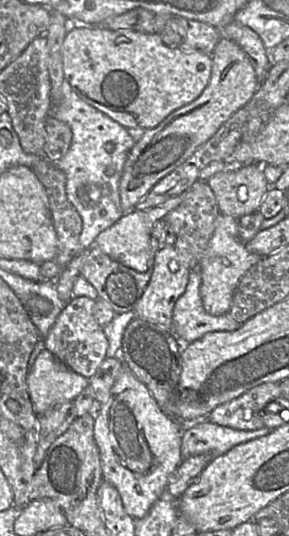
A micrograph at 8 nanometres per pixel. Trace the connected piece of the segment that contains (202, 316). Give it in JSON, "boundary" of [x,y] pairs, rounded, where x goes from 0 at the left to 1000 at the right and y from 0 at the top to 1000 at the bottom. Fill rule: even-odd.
{"boundary":[[[689,500],[664,502],[644,539],[599,576],[595,618],[637,644],[713,621],[810,618],[837,606],[792,582],[751,590],[716,584],[692,550],[696,522]]]}

